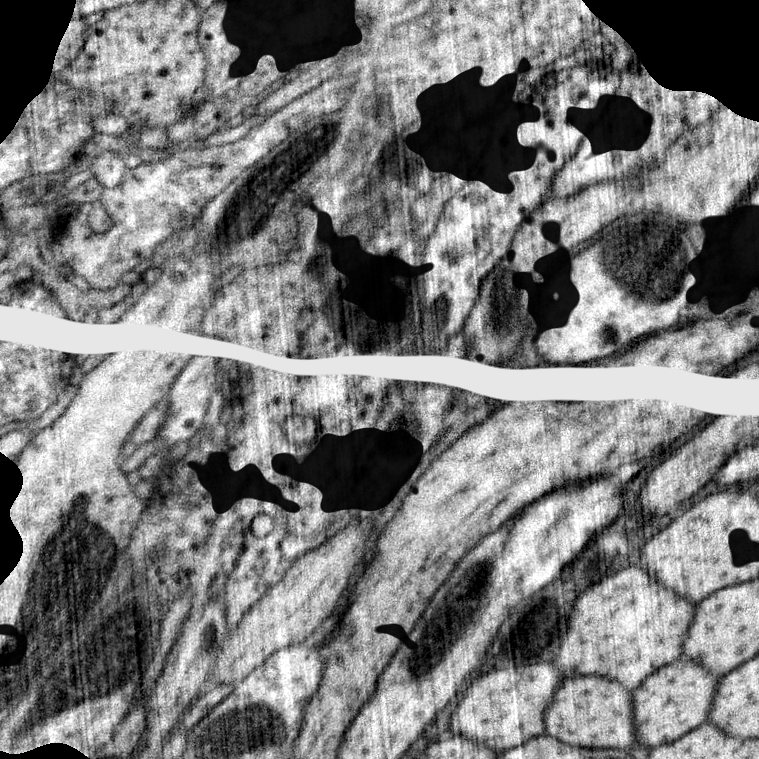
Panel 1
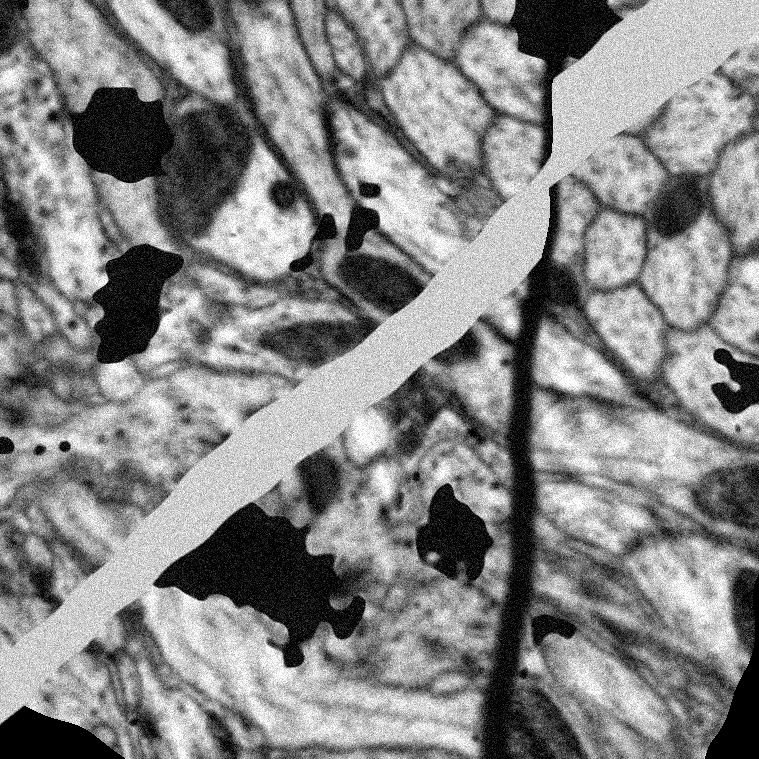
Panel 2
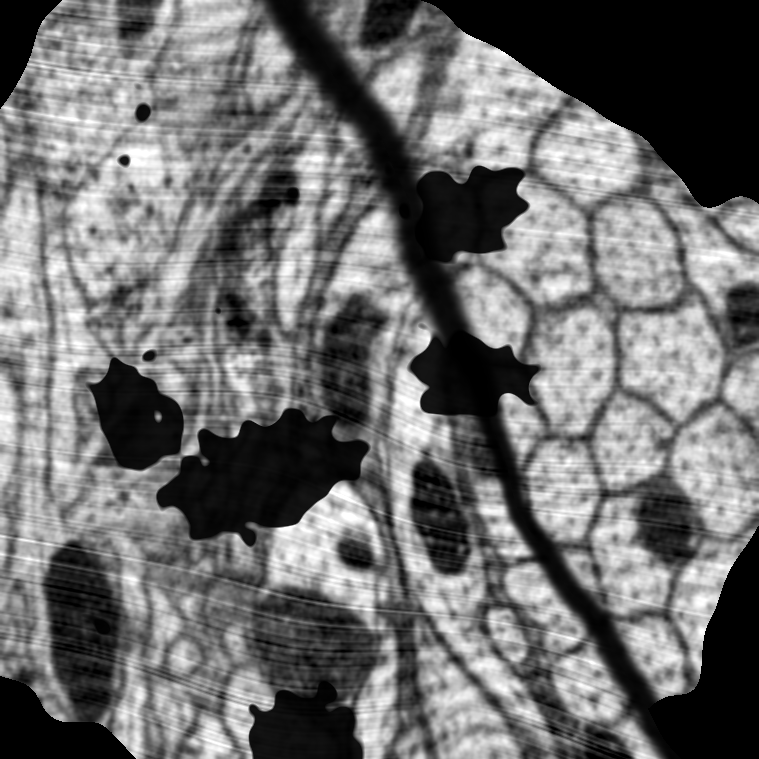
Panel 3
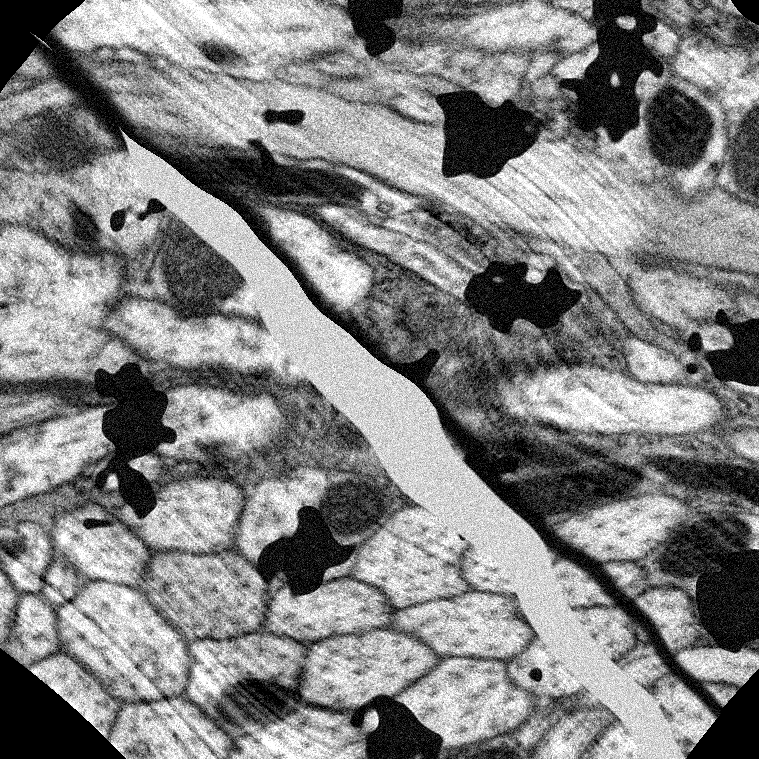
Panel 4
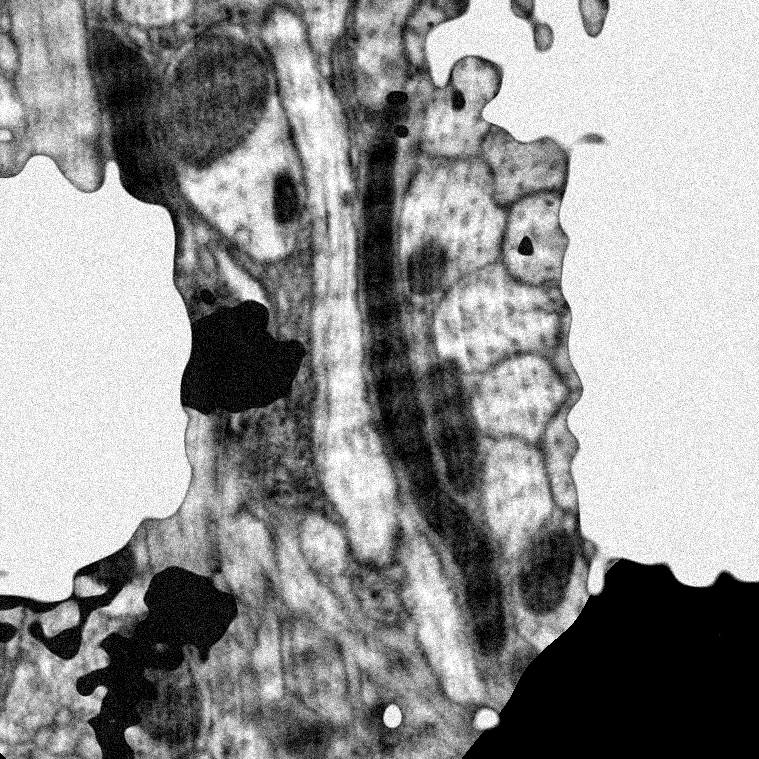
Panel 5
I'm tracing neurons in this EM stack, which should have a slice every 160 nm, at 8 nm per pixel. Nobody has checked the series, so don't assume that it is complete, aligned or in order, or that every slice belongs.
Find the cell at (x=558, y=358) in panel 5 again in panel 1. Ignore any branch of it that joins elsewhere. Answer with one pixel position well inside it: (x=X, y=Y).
(x=674, y=701)

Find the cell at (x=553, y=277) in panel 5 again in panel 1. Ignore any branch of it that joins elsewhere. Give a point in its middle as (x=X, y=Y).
(x=730, y=628)

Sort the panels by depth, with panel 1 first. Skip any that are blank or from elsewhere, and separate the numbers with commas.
1, 2, 3, 4, 5

